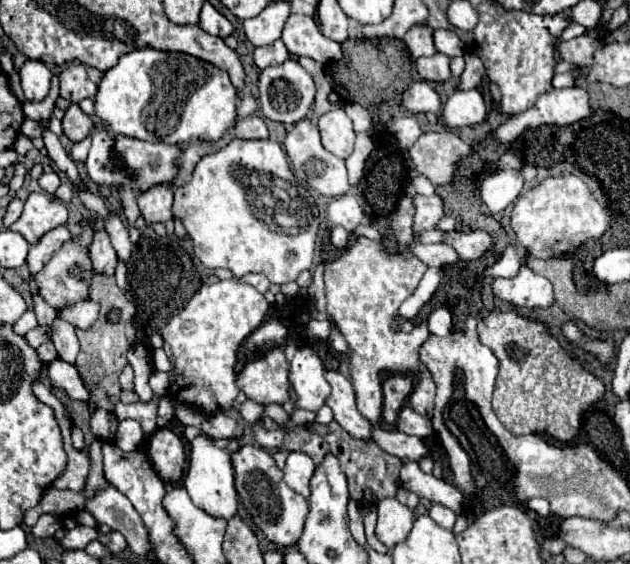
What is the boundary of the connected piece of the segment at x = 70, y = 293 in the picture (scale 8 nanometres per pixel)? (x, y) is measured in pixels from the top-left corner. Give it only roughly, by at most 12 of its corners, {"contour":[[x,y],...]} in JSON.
{"contour":[[96,220],[34,276],[38,294],[58,313],[90,298],[88,246]]}

